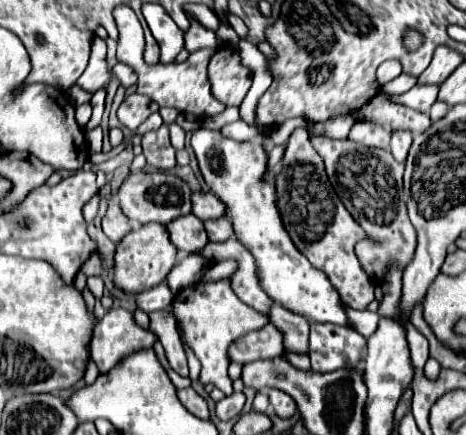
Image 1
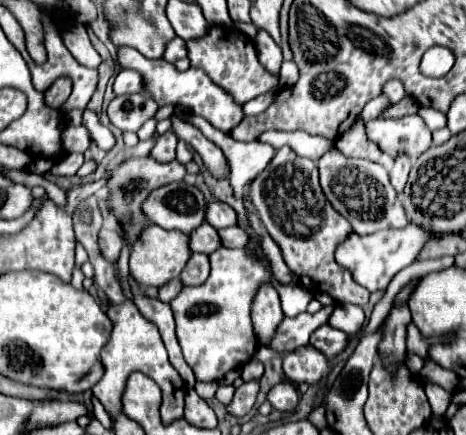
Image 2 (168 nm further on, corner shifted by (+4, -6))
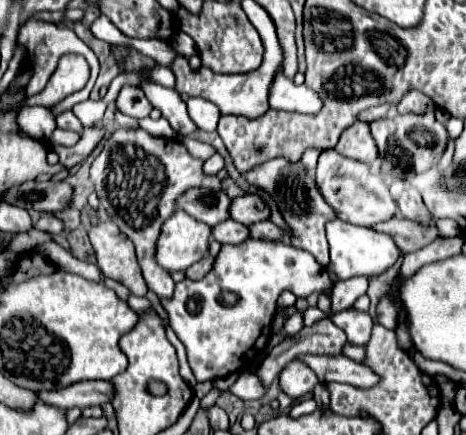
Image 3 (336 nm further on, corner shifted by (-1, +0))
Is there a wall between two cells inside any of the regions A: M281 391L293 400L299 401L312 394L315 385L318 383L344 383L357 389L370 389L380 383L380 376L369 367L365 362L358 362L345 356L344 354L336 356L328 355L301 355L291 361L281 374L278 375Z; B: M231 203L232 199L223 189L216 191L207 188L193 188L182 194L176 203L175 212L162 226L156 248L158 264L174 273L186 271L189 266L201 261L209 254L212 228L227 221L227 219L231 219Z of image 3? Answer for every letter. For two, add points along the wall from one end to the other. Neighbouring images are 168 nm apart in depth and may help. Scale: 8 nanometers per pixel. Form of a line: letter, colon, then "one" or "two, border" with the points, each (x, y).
A: two, border (296, 358), (302, 360), (320, 381)
B: two, border (176, 210), (184, 210), (205, 222), (211, 228)

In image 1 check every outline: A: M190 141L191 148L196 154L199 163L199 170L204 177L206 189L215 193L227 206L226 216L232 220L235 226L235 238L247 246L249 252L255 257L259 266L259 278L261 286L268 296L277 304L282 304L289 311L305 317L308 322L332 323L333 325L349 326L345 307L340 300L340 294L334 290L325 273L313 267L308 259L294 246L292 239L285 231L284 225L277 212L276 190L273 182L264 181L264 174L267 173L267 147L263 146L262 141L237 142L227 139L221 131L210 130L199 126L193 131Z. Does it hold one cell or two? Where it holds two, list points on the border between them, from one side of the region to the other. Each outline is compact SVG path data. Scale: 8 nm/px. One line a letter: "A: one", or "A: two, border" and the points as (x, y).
A: one

